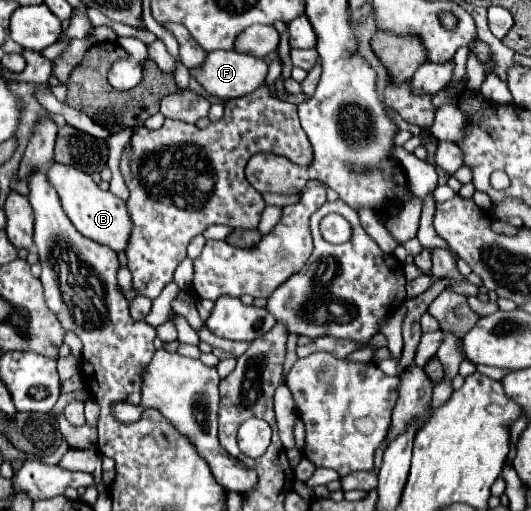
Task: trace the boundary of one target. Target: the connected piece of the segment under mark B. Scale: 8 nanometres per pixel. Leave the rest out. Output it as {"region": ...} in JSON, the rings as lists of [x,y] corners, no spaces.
{"region":[[[53,162],[53,166],[47,170],[47,176],[49,176],[49,182],[55,186],[55,190],[57,190],[59,198],[61,198],[63,210],[67,212],[69,220],[75,224],[75,228],[83,236],[87,236],[87,238],[91,238],[91,240],[95,240],[99,244],[105,244],[105,246],[113,248],[115,252],[125,252],[131,230],[133,230],[125,200],[117,198],[111,192],[101,190],[93,182],[91,176],[87,176],[85,172],[81,172],[77,168],[69,168],[69,166]]]}

